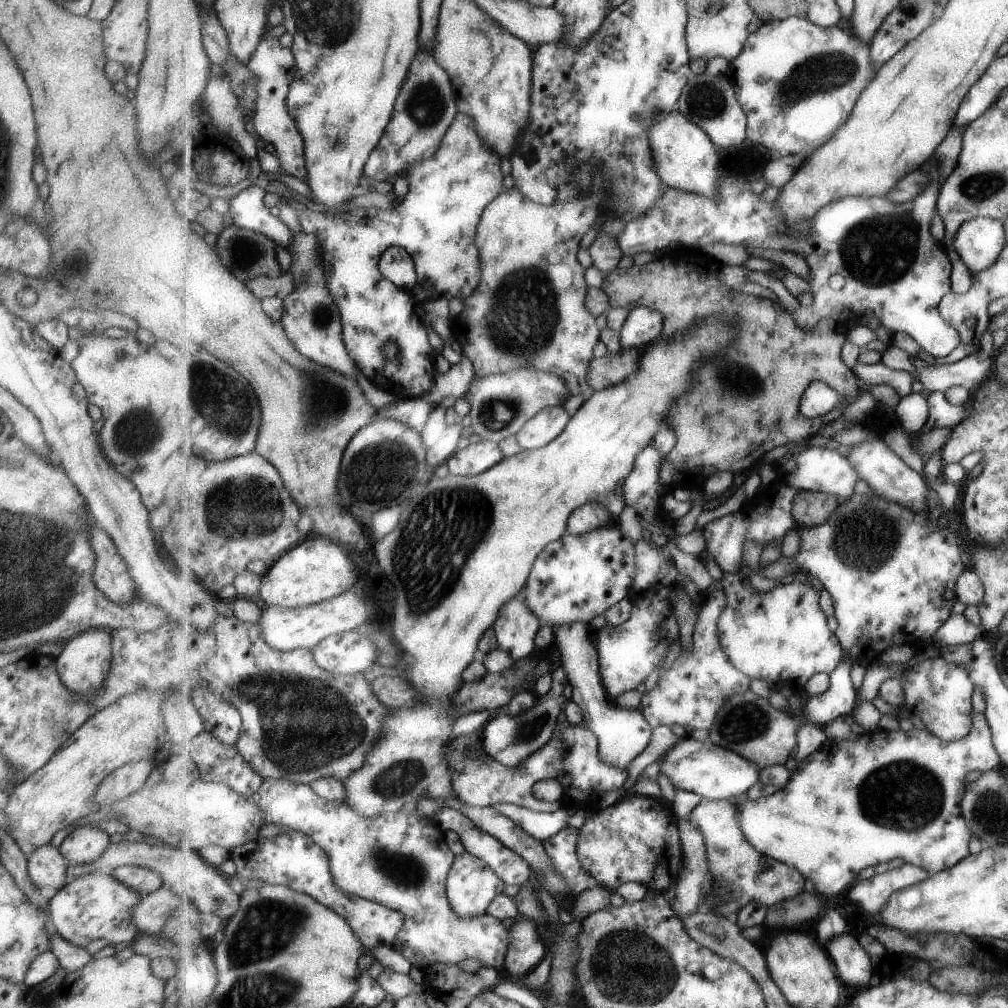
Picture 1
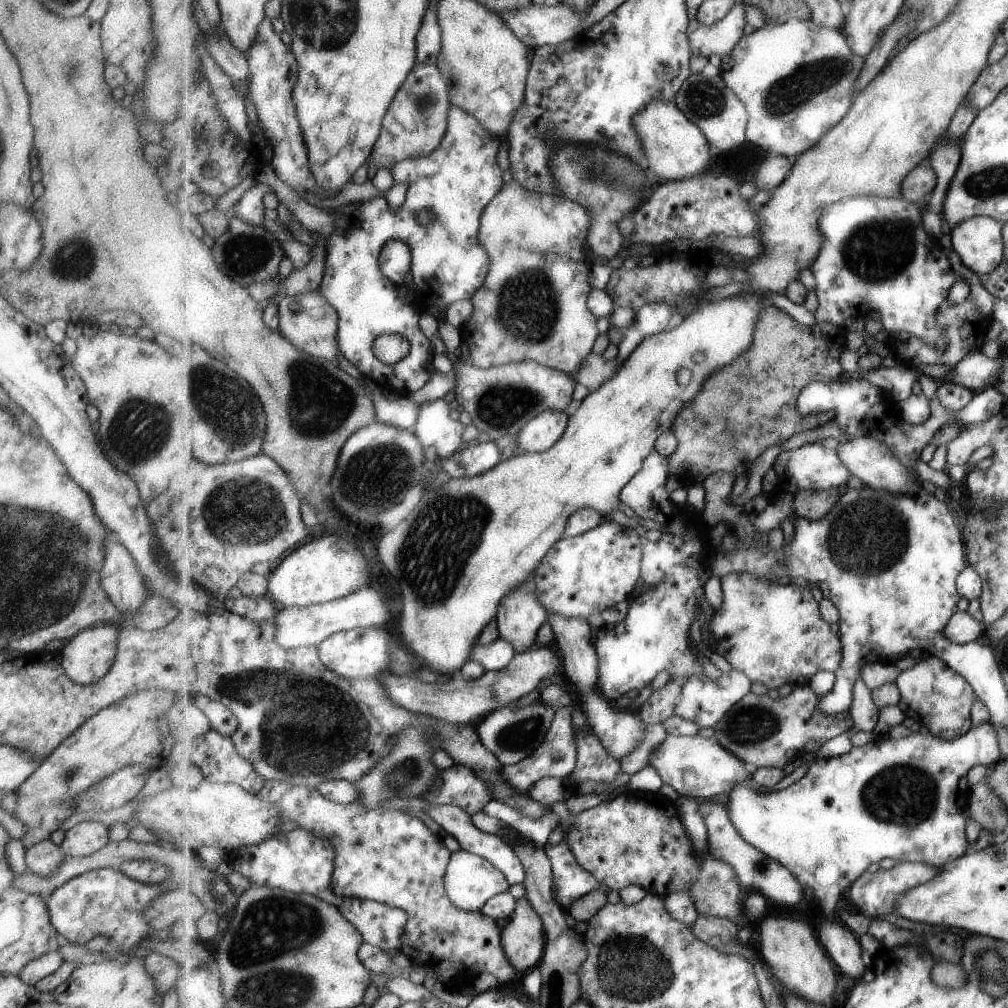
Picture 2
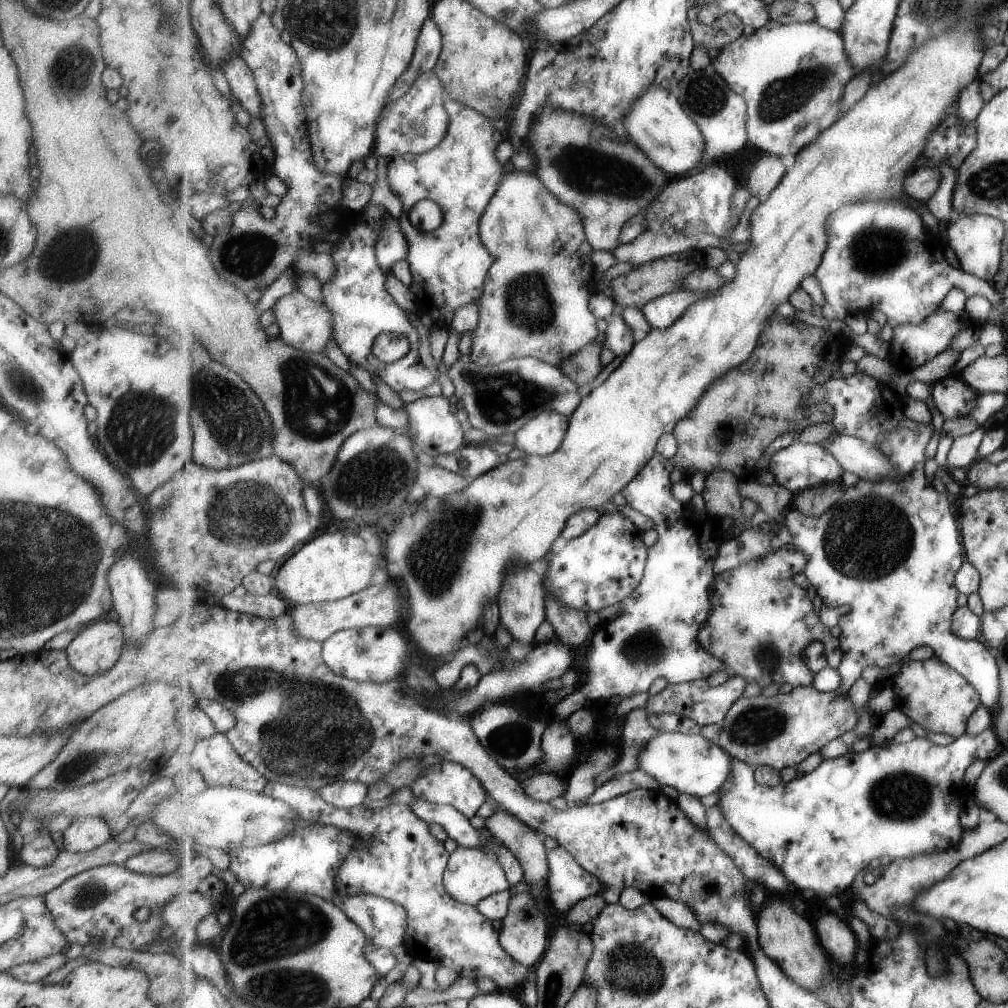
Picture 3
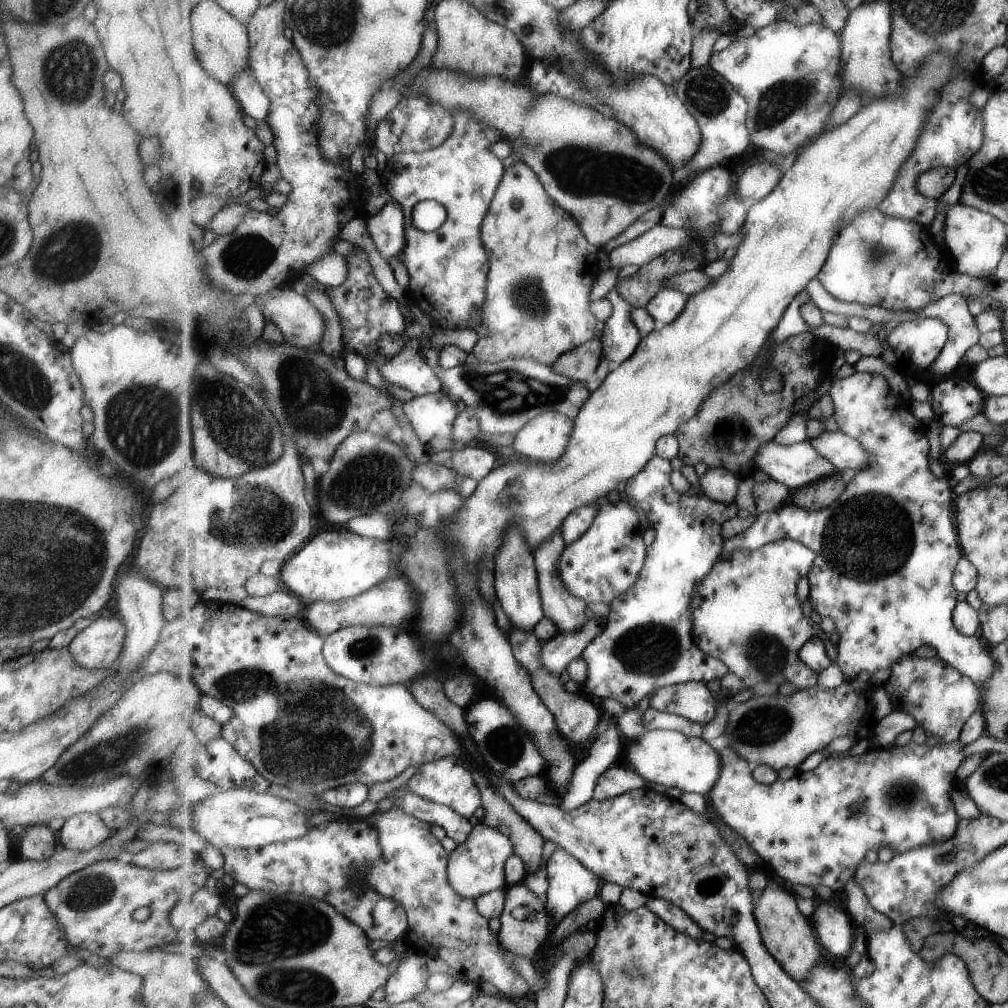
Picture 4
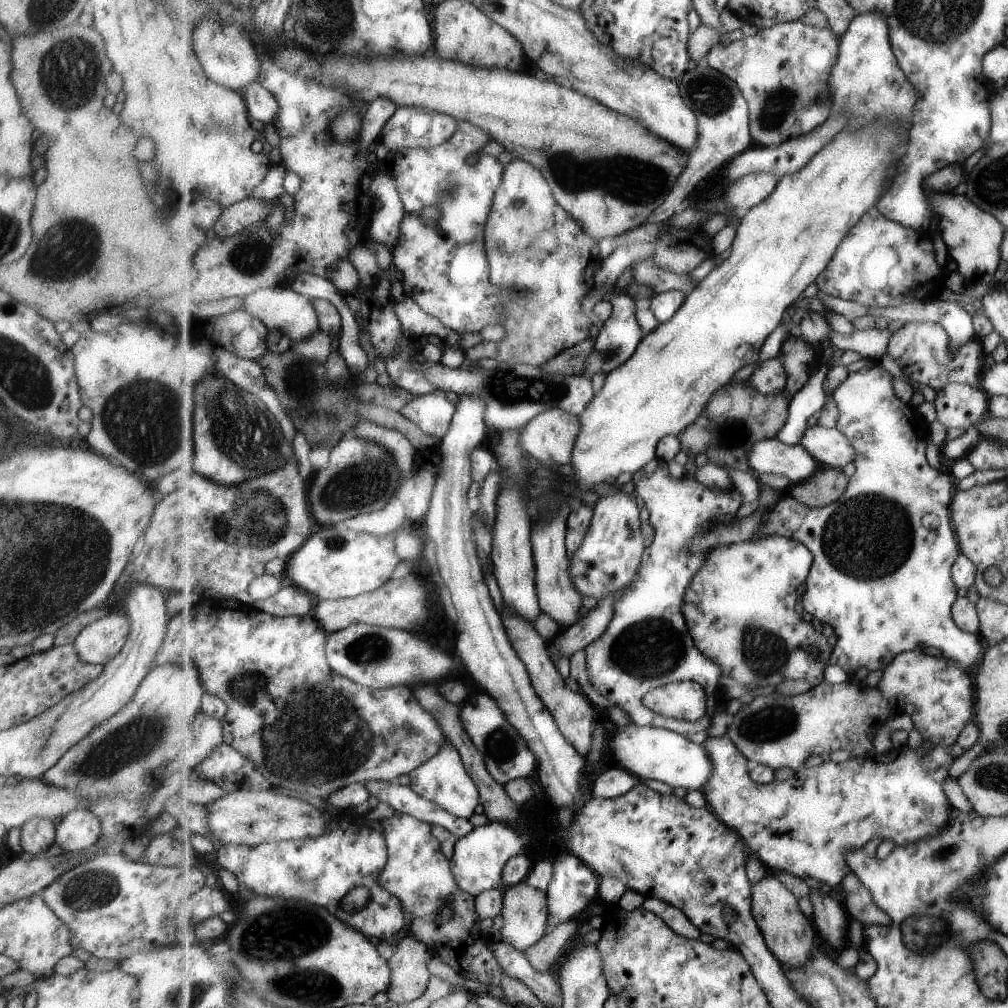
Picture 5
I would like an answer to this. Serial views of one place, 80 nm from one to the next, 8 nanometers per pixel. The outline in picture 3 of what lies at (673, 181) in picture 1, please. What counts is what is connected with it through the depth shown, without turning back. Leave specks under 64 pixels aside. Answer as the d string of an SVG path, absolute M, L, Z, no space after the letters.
M651 85L629 109L625 126L629 137L668 174L670 180L684 177L685 172L697 168L697 164L702 162L706 147L704 133L697 121L689 116L677 92L661 85Z

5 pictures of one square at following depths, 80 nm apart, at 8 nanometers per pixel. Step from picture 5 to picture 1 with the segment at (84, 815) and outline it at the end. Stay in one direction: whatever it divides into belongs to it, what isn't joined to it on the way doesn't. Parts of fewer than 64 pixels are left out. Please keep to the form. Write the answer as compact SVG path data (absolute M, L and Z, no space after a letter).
M89 824L74 828L58 846L68 866L91 862L109 844L110 836L98 827Z

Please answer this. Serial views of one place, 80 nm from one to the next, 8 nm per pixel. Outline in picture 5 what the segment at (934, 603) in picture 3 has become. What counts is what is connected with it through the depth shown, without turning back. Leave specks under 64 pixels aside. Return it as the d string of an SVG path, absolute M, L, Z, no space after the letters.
M877 362L871 368L862 368L861 370L850 372L844 382L831 394L839 412L836 427L845 434L856 450L856 455L854 456L856 471L850 477L851 482L845 494L839 500L823 508L811 508L787 493L782 496L781 500L769 512L763 514L764 530L753 539L766 537L767 535L791 537L806 544L807 548L814 554L814 563L812 564L809 576L807 576L805 591L802 594L803 608L813 617L820 620L822 624L828 624L833 628L837 642L834 646L830 662L833 665L842 666L853 678L860 677L866 671L884 671L892 663L892 660L903 651L925 649L927 646L938 648L947 659L955 660L958 666L965 668L969 673L975 674L979 670L980 664L984 662L985 643L979 633L961 630L952 613L952 606L959 598L959 594L957 594L958 586L952 575L952 566L962 553L960 539L952 519L953 480L951 480L949 473L943 473L939 469L933 468L927 462L927 447L929 444L927 423L925 423L923 416L918 414L914 408L911 410L911 404L907 404L897 396L893 379L893 376Z

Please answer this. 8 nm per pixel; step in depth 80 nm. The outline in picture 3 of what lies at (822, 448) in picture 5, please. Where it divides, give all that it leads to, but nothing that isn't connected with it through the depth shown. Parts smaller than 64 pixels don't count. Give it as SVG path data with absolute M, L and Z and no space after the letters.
M838 434L821 445L837 458L845 471L852 472L861 479L877 481L896 475L890 458L878 446L865 439Z

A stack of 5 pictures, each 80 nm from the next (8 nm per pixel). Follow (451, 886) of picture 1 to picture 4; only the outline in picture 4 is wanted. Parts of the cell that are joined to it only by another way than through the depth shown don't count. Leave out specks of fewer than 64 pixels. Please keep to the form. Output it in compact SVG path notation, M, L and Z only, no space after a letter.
M480 822L474 826L472 834L461 844L457 844L450 854L448 873L450 883L464 899L477 900L488 892L507 888L506 862L515 854L514 842L499 829Z

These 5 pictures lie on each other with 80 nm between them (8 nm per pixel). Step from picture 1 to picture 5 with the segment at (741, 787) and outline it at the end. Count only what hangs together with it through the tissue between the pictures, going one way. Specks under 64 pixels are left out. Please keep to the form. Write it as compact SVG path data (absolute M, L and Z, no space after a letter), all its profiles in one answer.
M636 725L618 729L611 736L609 744L613 761L617 765L636 774L641 780L660 780L672 788L682 786L687 791L703 790L713 774L712 758L703 745L694 743L682 734L669 729Z

